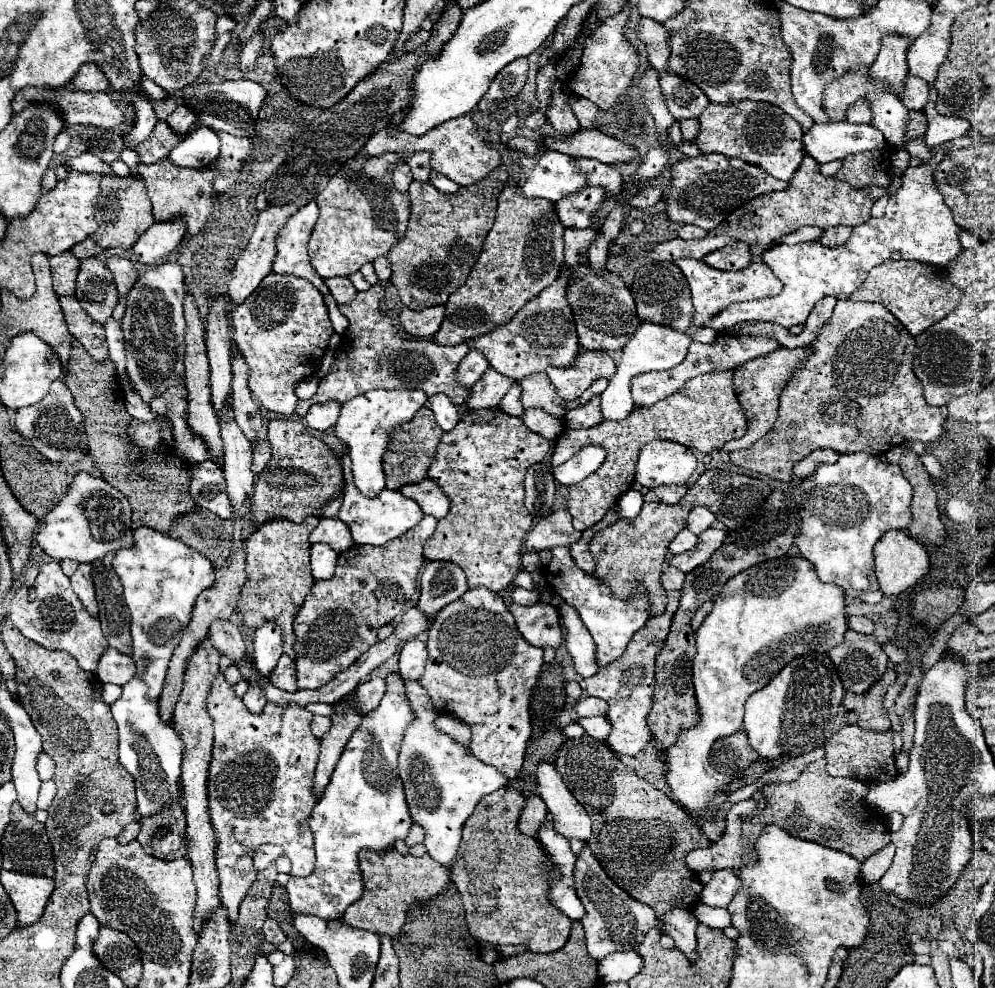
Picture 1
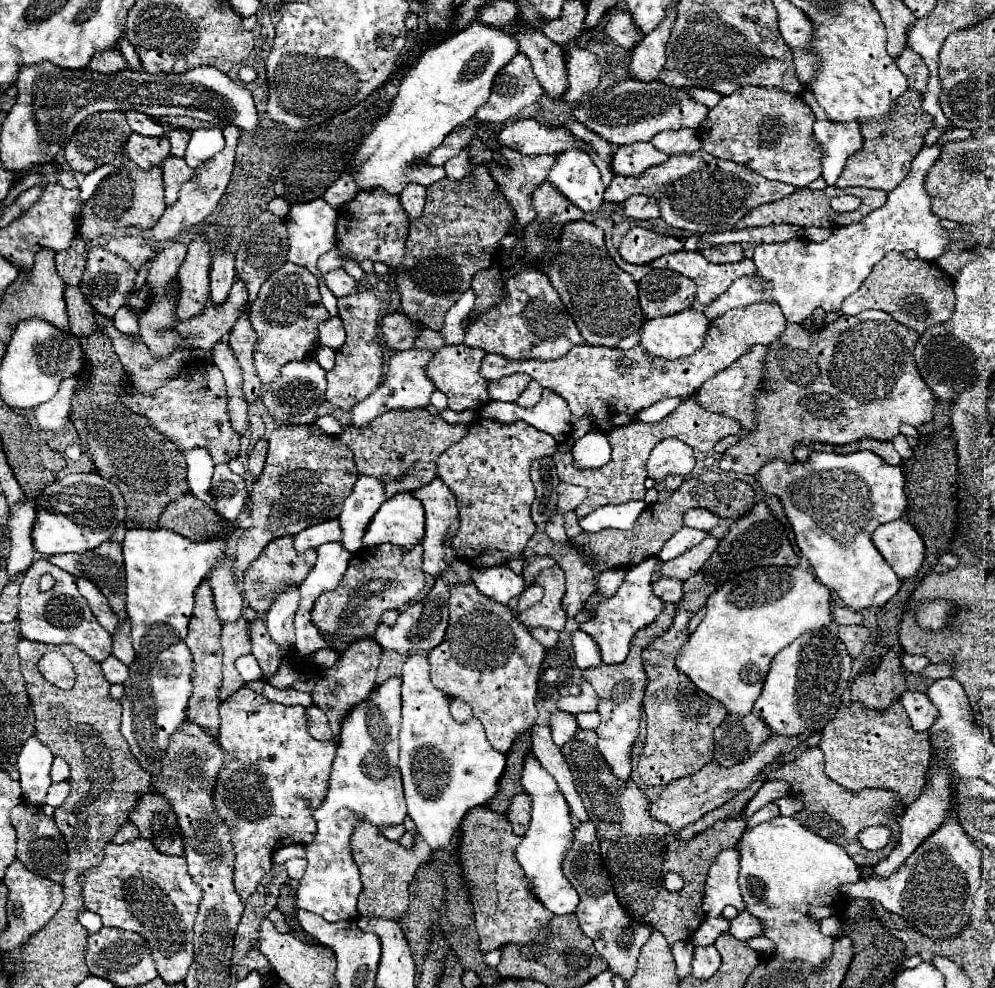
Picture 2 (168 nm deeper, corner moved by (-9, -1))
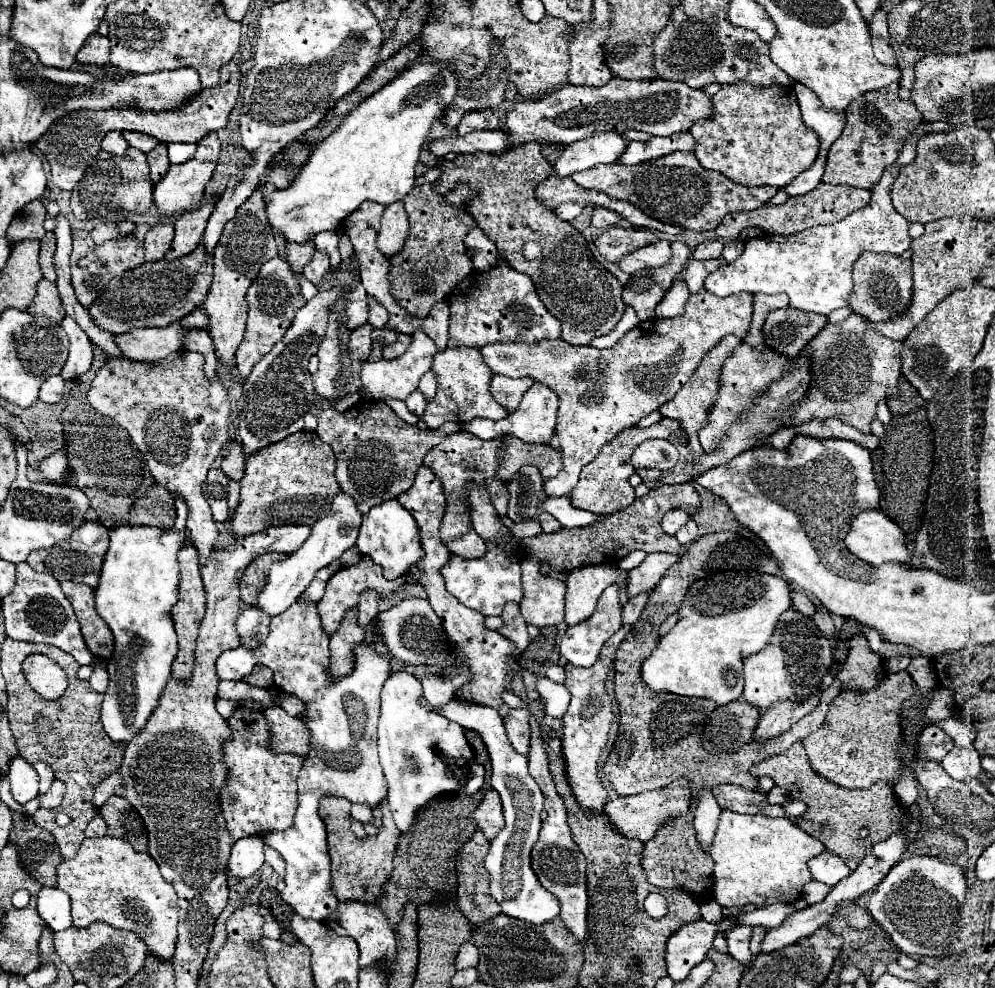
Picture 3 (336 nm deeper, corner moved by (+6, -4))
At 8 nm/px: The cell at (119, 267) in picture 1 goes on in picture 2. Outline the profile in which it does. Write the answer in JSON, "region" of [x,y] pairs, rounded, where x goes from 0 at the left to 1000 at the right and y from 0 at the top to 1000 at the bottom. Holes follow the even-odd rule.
{"region":[[[142,239],[112,241],[108,245],[108,253],[114,257],[120,257],[134,273],[140,273],[144,267],[148,267],[156,259],[154,247]]]}

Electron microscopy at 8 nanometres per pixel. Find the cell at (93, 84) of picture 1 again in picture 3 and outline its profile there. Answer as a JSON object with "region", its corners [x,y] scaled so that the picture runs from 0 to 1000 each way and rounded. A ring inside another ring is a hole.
{"region":[[[92,33],[86,44],[82,46],[82,50],[76,56],[78,64],[86,64],[86,66],[109,66],[111,58],[111,46],[109,46],[109,37],[101,35],[101,33]]]}

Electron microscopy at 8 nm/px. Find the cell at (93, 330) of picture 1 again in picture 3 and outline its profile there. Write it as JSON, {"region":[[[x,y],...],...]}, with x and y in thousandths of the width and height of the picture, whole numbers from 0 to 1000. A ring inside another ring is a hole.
{"region":[[[42,282],[40,288],[36,290],[36,301],[34,301],[34,305],[30,307],[30,311],[26,315],[32,317],[32,319],[46,319],[46,321],[50,321],[50,323],[54,323],[58,327],[66,319],[56,288],[46,284],[46,282]]]}

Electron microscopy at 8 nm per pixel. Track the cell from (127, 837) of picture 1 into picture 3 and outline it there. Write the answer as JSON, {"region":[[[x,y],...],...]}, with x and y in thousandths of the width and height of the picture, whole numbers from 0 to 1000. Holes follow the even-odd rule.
{"region":[[[94,825],[92,831],[88,833],[86,837],[86,847],[103,847],[107,845],[107,835],[105,835],[105,829],[101,825]]]}

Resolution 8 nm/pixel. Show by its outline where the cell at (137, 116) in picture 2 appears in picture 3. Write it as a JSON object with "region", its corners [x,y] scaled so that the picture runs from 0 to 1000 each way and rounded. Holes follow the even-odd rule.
{"region":[[[125,135],[125,141],[129,143],[131,149],[137,149],[137,151],[141,151],[141,153],[145,153],[145,155],[153,153],[153,151],[161,145],[159,141],[149,139],[149,137],[145,137],[145,135]]]}

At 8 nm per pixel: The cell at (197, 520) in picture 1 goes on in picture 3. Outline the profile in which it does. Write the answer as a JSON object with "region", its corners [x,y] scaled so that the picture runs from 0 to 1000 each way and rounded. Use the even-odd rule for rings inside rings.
{"region":[[[155,491],[145,503],[137,505],[131,515],[131,531],[153,531],[161,535],[173,535],[177,525],[175,503],[161,491]]]}

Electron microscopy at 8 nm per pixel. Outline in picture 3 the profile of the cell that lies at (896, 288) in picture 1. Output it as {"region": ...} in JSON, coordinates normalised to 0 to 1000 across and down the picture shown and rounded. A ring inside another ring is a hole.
{"region":[[[866,256],[856,272],[858,293],[854,299],[854,313],[862,319],[866,319],[872,325],[892,325],[892,321],[898,321],[901,317],[907,317],[917,303],[917,264],[907,262],[905,258],[894,256]]]}

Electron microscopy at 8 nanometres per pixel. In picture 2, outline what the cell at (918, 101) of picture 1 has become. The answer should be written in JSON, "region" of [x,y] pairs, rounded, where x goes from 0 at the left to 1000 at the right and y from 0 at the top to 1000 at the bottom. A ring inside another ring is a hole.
{"region":[[[912,49],[908,53],[908,57],[904,57],[902,69],[914,79],[914,89],[922,91],[924,95],[932,93],[932,81],[934,81],[934,71],[928,63],[928,59],[924,55],[920,55],[916,49]]]}

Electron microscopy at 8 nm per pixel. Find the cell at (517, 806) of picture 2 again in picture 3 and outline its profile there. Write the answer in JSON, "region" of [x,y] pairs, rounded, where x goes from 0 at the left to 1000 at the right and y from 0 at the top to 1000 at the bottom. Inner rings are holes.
{"region":[[[488,801],[484,813],[476,821],[476,831],[480,839],[488,845],[488,849],[494,849],[505,837],[507,837],[507,825],[505,825],[505,813],[498,801]]]}

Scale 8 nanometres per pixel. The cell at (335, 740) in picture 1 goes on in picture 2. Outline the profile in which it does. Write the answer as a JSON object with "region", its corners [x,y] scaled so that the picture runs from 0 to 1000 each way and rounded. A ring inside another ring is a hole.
{"region":[[[375,646],[357,650],[355,654],[351,654],[345,660],[345,664],[339,668],[339,672],[331,678],[325,678],[325,682],[317,690],[317,696],[313,700],[315,713],[321,715],[329,723],[333,739],[335,739],[335,749],[339,753],[341,753],[341,747],[343,747],[343,731],[349,727],[349,723],[357,715],[371,709],[371,702],[377,694],[377,680],[379,680],[379,674],[381,674],[381,666],[383,666],[383,656]]]}

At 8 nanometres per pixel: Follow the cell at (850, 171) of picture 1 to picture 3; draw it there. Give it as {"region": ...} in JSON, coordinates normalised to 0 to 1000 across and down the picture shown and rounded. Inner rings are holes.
{"region":[[[903,84],[860,98],[850,110],[850,129],[846,137],[834,149],[826,183],[874,191],[884,181],[888,169],[901,163],[907,143],[925,127],[925,120],[925,112],[917,106],[917,102],[907,102],[903,98]]]}

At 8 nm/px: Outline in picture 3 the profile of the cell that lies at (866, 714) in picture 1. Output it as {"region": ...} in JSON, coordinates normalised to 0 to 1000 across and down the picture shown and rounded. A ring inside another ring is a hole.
{"region":[[[858,643],[852,649],[852,665],[840,685],[846,689],[848,697],[872,699],[884,691],[888,679],[886,665],[872,655],[868,643]]]}

